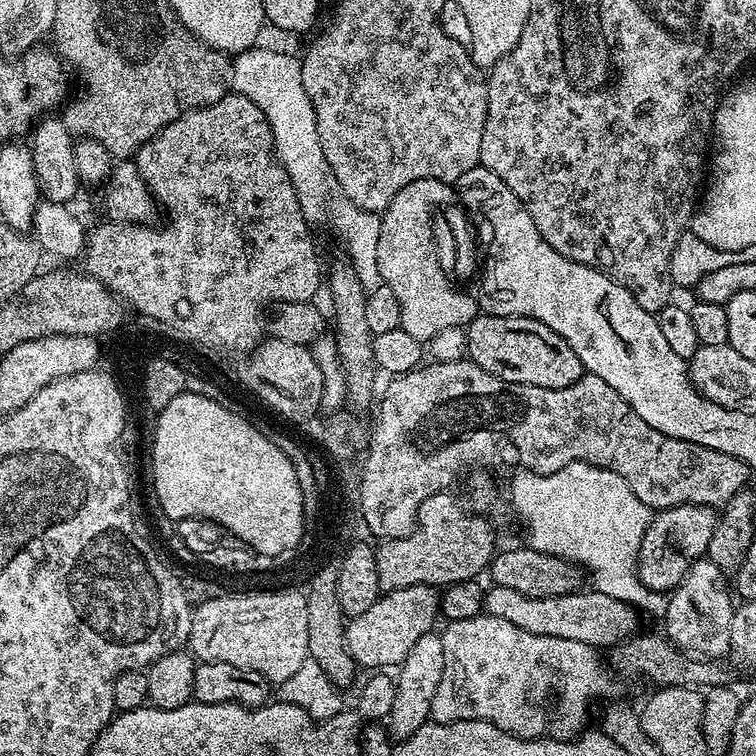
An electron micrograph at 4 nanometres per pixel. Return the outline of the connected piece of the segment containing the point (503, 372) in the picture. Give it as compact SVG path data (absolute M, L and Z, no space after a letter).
M482 312L467 325L467 329L469 359L504 381L547 389L565 389L566 386L574 386L574 382L586 374L582 358L570 350L566 340L536 319Z

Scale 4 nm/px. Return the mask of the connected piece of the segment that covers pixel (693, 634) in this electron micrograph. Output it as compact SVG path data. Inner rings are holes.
M701 558L692 563L684 580L672 589L662 613L663 631L677 648L683 648L689 654L703 654L708 658L716 658L724 654L720 652L729 651L734 596L729 589L729 593L724 589L724 580L725 573L720 572L712 560Z

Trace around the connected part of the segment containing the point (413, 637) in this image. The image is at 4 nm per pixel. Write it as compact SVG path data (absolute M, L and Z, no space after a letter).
M431 584L406 586L385 591L379 600L363 614L351 617L347 621L344 633L346 646L361 669L384 670L387 664L398 666L410 654L414 642L422 638L422 634L433 631L437 627L436 620L440 616L441 593Z

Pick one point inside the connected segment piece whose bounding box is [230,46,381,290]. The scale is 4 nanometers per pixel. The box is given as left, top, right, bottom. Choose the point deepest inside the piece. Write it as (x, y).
(272, 80)

